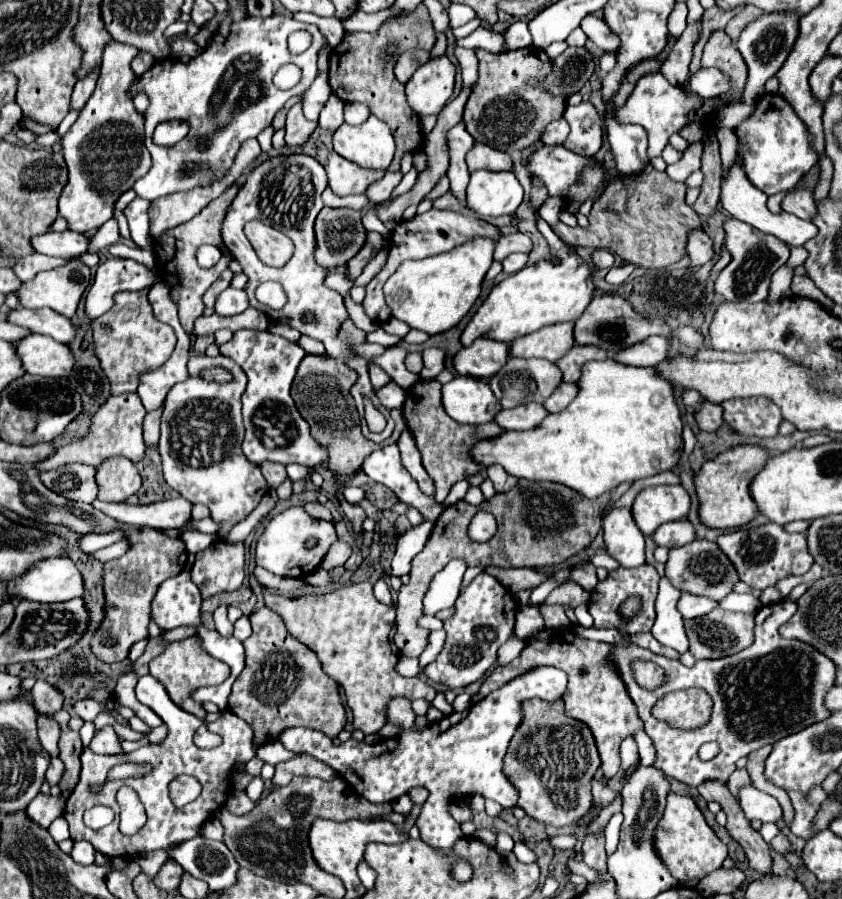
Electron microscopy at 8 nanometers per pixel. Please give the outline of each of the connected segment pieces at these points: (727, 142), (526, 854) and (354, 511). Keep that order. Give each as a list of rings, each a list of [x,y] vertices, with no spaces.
[[[718,127],[718,139],[720,139],[720,153],[722,153],[722,163],[724,163],[724,173],[730,171],[738,157],[738,139],[734,135],[734,129]]]
[[[518,841],[514,845],[514,853],[516,853],[516,857],[518,857],[520,863],[536,863],[538,861],[538,855],[532,849],[528,849],[526,843],[522,843],[522,841]]]
[[[338,493],[338,497],[340,497],[340,501],[342,501],[342,509],[344,509],[346,517],[348,517],[349,522],[353,525],[354,531],[358,534],[362,534],[364,532],[362,523],[366,518],[366,515],[364,515],[364,511],[360,509],[360,506],[346,503],[346,501],[342,499],[342,495],[340,495],[340,493]]]

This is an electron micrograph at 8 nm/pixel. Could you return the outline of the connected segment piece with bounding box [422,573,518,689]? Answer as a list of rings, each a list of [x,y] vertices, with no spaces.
[[[480,573],[472,579],[472,583],[464,589],[464,593],[456,599],[454,615],[444,621],[446,643],[438,657],[422,669],[424,677],[442,683],[450,689],[462,689],[474,681],[478,681],[496,661],[496,651],[510,633],[514,631],[518,601],[502,587],[494,577]]]

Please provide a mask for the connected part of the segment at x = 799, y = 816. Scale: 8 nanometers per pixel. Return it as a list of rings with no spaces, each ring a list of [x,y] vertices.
[[[786,791],[792,807],[794,807],[794,819],[790,821],[790,831],[798,837],[812,837],[812,819],[816,815],[816,809],[808,803],[808,793],[800,793],[800,791]]]

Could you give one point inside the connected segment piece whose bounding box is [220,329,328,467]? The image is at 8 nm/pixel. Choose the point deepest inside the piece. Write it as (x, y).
(275, 431)

